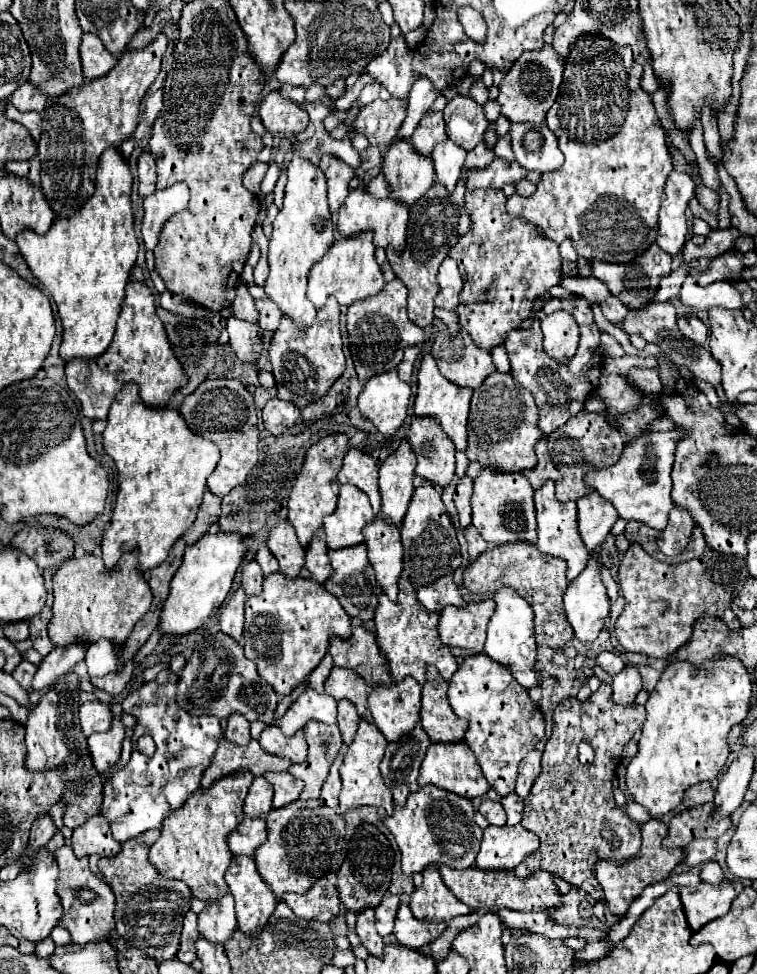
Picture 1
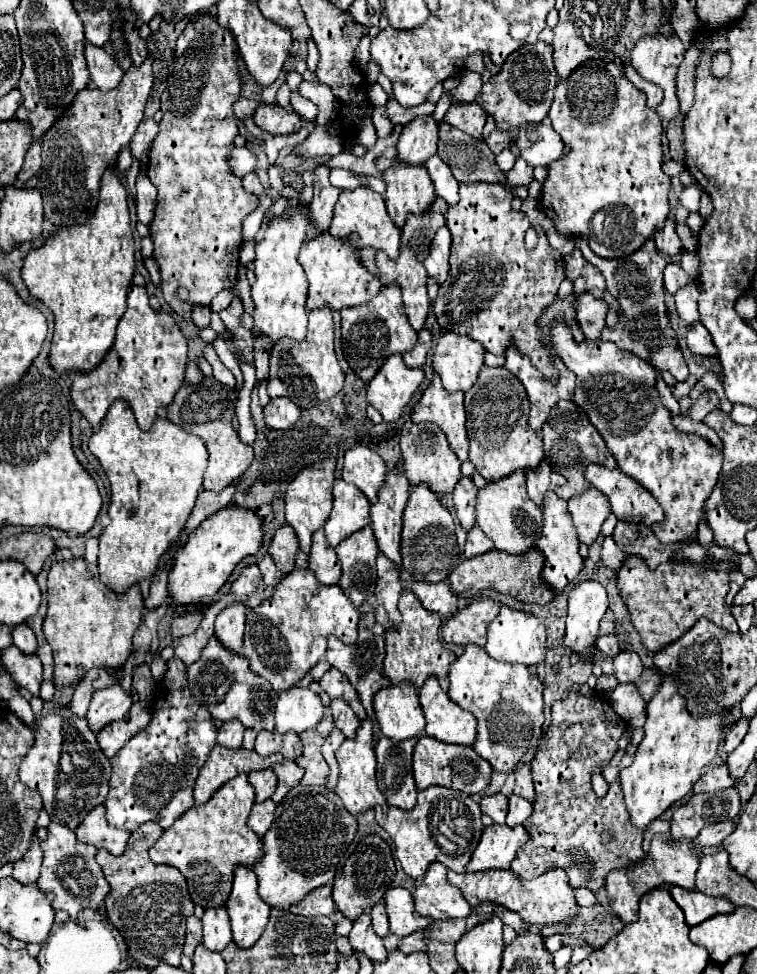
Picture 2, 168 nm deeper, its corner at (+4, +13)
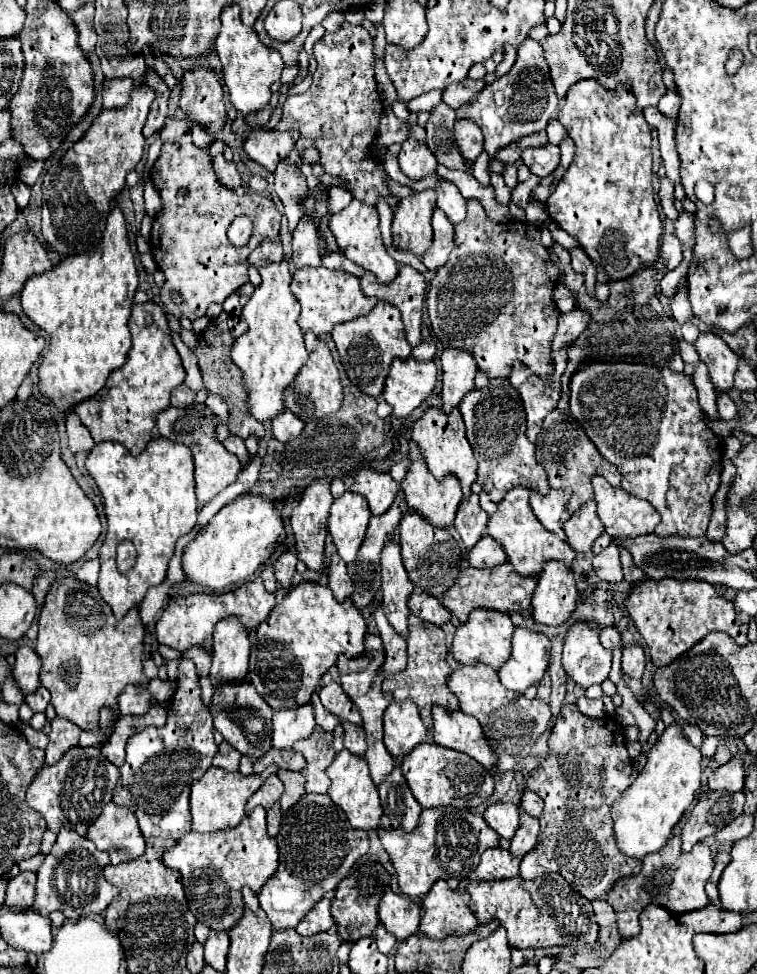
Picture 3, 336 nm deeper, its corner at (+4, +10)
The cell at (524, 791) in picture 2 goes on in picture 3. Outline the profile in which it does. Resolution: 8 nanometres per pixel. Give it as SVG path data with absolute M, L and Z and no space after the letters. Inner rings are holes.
M525 789L523 797L521 797L521 807L523 807L529 815L539 817L539 815L541 815L541 811L543 811L543 799L541 799L541 797L537 797L533 791Z

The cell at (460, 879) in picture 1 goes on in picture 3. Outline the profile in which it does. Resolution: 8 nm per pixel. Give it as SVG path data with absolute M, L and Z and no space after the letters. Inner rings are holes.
M557 873L541 875L535 881L521 877L493 879L489 883L469 883L465 889L471 895L471 911L479 923L499 919L507 929L511 947L549 947L549 945L593 945L599 925L593 919L591 903L577 895L571 885Z

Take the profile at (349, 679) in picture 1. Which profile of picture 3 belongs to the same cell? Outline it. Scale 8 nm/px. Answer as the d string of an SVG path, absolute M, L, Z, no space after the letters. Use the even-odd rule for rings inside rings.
M331 681L327 687L323 687L319 691L319 697L321 697L321 703L325 705L327 711L337 715L339 719L347 719L355 725L361 725L359 709L351 703L351 699L345 695L343 687L337 681Z

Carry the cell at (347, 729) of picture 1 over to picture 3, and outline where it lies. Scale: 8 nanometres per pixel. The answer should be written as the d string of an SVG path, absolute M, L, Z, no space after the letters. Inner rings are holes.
M341 721L343 725L343 741L345 741L345 747L349 751L353 751L355 755L363 755L365 749L367 749L367 743L365 743L365 731L361 725L353 725L349 721Z

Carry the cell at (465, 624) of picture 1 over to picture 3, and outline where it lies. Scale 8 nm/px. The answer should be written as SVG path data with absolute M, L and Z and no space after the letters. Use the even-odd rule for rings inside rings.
M479 607L479 609L473 609L469 619L457 627L455 637L453 637L453 645L451 645L451 653L459 663L481 661L481 663L497 669L509 657L511 635L513 635L513 623L507 613Z

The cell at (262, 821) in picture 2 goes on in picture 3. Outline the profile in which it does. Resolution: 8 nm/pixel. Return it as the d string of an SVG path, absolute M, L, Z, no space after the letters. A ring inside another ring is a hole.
M275 803L271 809L267 809L267 833L269 837L275 837L281 825L281 809L279 803Z

